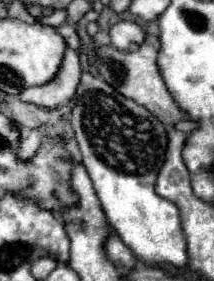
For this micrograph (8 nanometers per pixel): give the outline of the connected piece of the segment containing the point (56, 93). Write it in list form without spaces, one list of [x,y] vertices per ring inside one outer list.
[[[67,48],[59,74],[45,86],[35,86],[35,88],[23,90],[21,92],[21,102],[35,104],[35,106],[45,108],[45,110],[65,106],[67,102],[73,100],[73,96],[77,92],[77,86],[79,86],[79,80],[81,80],[79,56],[77,56],[77,52]]]

